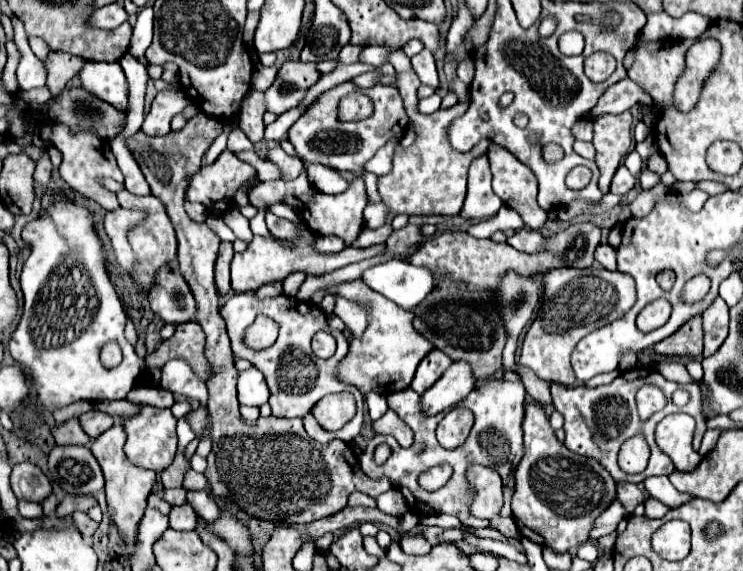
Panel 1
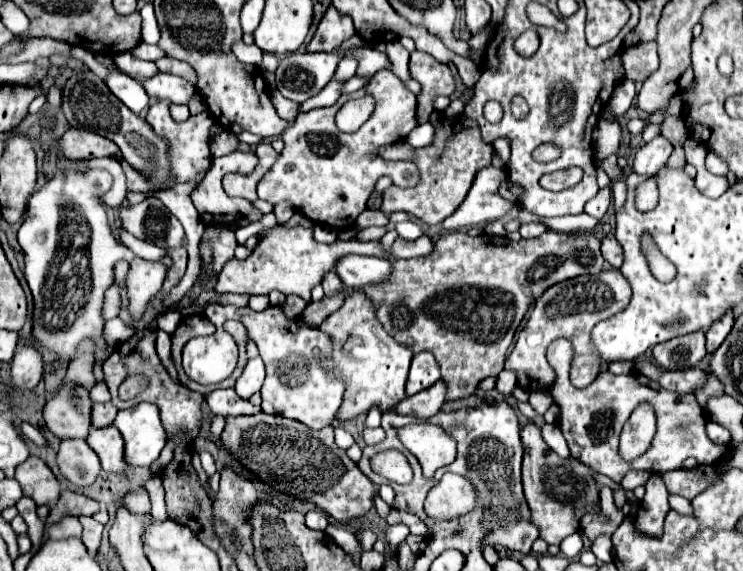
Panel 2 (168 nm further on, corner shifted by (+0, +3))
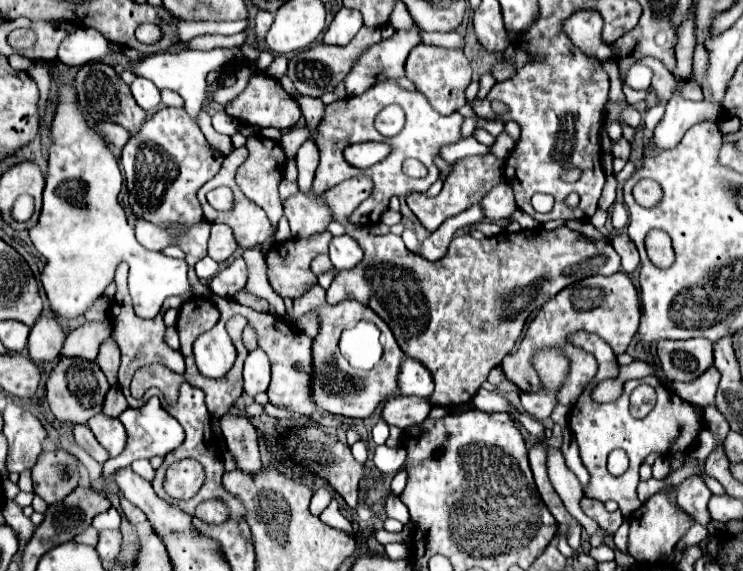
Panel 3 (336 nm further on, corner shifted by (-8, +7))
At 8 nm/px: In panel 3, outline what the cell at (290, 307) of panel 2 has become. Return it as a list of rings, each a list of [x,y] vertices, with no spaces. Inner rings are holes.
[[[316,284],[306,294],[294,300],[294,318],[302,318],[310,312],[316,312],[318,324],[320,324],[318,336],[312,340],[312,368],[314,368],[312,370],[312,398],[316,400],[316,406],[330,414],[340,414],[348,418],[368,418],[382,400],[388,400],[390,396],[398,394],[398,372],[406,354],[396,344],[388,324],[372,308],[368,308],[366,304],[360,304],[358,300],[344,300],[332,306],[326,301],[325,290]],[[360,320],[376,324],[382,332],[380,342],[384,346],[384,354],[372,370],[352,368],[338,350],[338,340],[340,340],[342,330],[352,328]]]

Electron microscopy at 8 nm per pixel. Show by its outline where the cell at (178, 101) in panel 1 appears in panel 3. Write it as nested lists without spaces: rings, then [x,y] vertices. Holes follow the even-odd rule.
[[[160,108],[138,134],[132,134],[122,150],[122,168],[128,184],[128,202],[134,216],[144,216],[152,224],[200,224],[204,220],[196,192],[220,170],[224,158],[210,148],[198,124],[186,114],[184,108]],[[150,148],[160,148],[164,156],[150,156]]]

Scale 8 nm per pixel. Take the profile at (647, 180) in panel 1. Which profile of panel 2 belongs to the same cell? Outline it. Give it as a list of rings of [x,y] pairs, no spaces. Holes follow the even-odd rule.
[[[656,136],[652,142],[644,144],[634,156],[634,172],[644,176],[656,176],[664,168],[666,160],[672,154],[672,144],[664,136]]]

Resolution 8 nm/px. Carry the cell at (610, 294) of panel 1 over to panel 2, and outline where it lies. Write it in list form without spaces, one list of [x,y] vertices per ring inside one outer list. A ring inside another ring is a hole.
[[[620,270],[600,272],[596,276],[576,276],[546,288],[546,292],[536,298],[532,314],[518,334],[518,342],[512,354],[506,358],[506,368],[516,370],[518,384],[524,390],[546,390],[554,382],[554,370],[546,360],[546,350],[556,338],[566,338],[572,342],[574,358],[570,369],[570,381],[577,388],[590,385],[600,372],[601,362],[594,346],[590,346],[590,330],[600,322],[618,312],[622,312],[632,298],[632,288]]]

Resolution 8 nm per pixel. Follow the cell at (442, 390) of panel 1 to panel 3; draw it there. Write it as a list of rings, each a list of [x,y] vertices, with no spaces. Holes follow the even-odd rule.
[[[394,396],[388,398],[382,408],[382,420],[388,426],[396,426],[400,430],[412,428],[412,424],[422,424],[424,418],[430,412],[430,400],[428,398],[416,398],[416,396]]]

